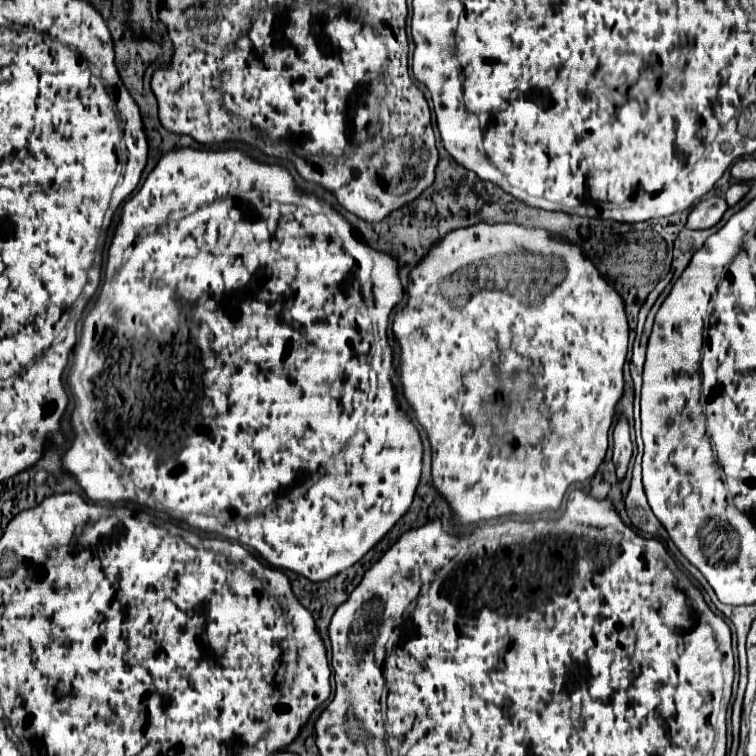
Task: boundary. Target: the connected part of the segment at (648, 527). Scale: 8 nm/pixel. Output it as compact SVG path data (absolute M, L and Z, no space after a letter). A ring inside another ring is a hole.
M640 458L634 464L632 470L632 482L630 482L630 490L626 496L626 514L632 522L634 528L648 532L652 536L662 536L666 538L666 532L662 528L662 524L656 520L656 516L652 514L648 502L646 502L646 494L644 494L644 486L642 486L642 470L640 470Z

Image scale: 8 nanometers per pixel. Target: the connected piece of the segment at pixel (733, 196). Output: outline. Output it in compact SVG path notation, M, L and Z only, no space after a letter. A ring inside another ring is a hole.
M744 182L730 186L730 190L726 192L726 202L728 202L730 206L734 206L738 200L742 200L742 198L748 194L748 190L750 190L750 186L744 184Z

